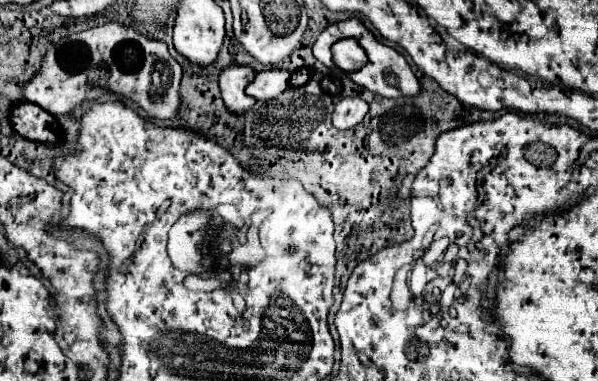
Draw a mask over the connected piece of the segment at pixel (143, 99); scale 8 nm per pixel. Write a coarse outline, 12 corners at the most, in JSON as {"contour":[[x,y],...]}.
{"contour":[[111,21],[49,49],[25,99],[59,117],[111,91],[163,121],[181,65]]}

